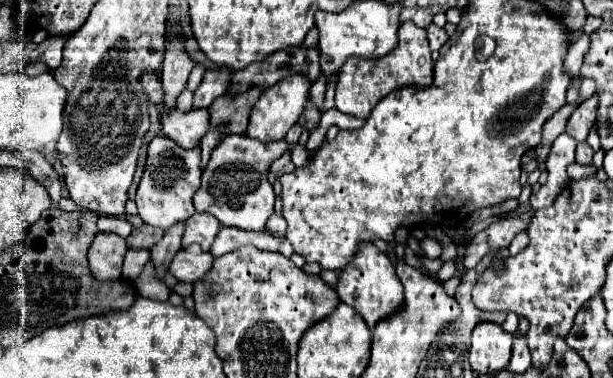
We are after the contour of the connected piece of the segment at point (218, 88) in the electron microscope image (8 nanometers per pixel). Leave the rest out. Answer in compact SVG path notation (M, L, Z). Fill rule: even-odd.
M225 67L219 71L205 71L205 77L193 95L193 109L207 109L219 95L227 91L229 79L231 71L227 71Z

